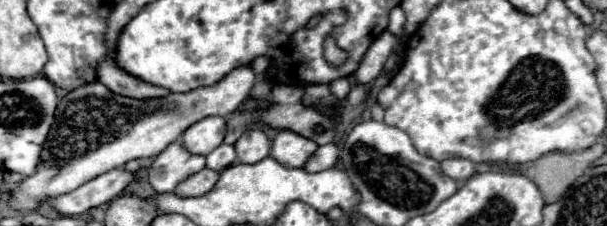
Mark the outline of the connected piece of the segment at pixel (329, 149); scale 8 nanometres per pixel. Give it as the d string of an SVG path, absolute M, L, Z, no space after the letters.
M333 143L329 145L323 145L319 147L311 157L309 161L303 165L303 169L307 173L317 173L317 171L325 171L325 169L331 169L337 161L337 147Z

